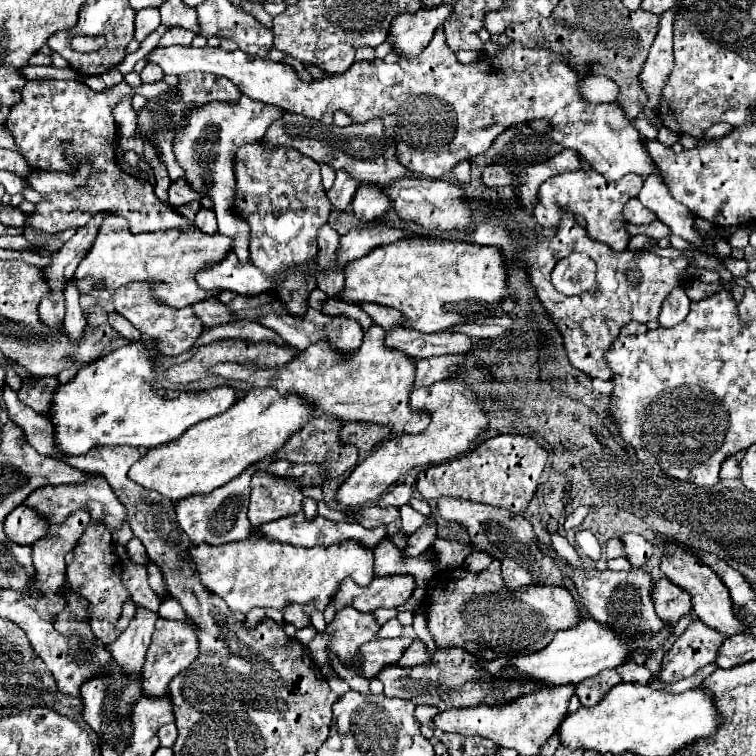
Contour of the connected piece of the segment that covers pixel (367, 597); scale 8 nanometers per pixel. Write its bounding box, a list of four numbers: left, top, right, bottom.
[334,574,416,612]

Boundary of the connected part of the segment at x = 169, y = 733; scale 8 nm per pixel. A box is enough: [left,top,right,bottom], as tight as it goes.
[158,724,176,746]

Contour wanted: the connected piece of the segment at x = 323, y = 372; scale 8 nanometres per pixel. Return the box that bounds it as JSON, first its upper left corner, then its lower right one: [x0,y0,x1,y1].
[214,324,430,434]

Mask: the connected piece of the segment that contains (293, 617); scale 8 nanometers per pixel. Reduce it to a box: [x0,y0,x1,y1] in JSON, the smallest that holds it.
[282,604,310,628]

